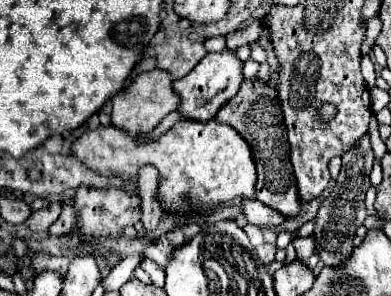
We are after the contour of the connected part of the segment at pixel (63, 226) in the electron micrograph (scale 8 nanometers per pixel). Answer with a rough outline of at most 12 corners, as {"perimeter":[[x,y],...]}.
{"perimeter":[[62,203],[59,219],[49,233],[59,237],[77,229],[73,207]]}

